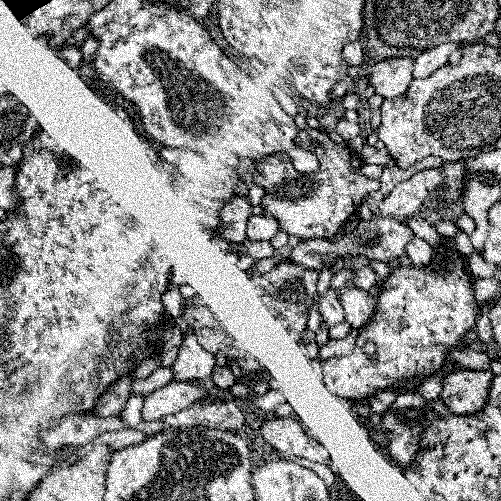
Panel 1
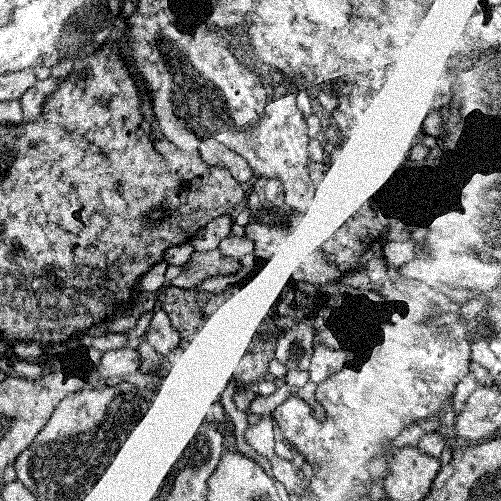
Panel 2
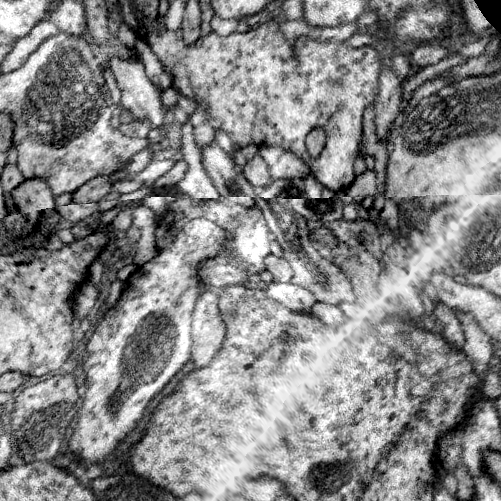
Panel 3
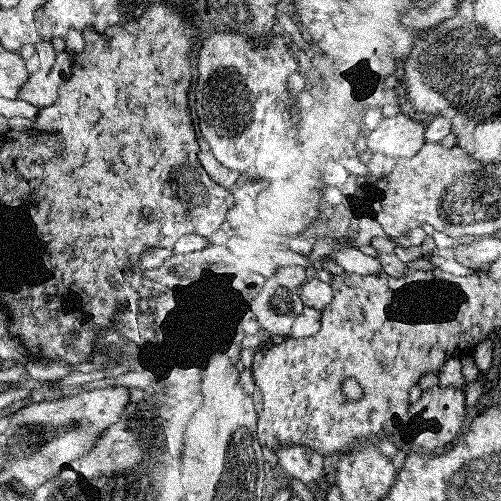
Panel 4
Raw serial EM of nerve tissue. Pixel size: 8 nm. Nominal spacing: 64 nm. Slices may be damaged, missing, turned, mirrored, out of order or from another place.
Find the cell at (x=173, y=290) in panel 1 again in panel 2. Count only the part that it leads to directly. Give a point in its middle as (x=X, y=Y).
(x=155, y=280)

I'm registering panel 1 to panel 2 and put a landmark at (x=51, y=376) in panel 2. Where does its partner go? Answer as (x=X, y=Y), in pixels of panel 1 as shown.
(x=90, y=448)

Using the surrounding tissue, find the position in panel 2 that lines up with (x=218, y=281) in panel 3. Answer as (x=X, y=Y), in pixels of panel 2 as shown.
(x=255, y=190)

